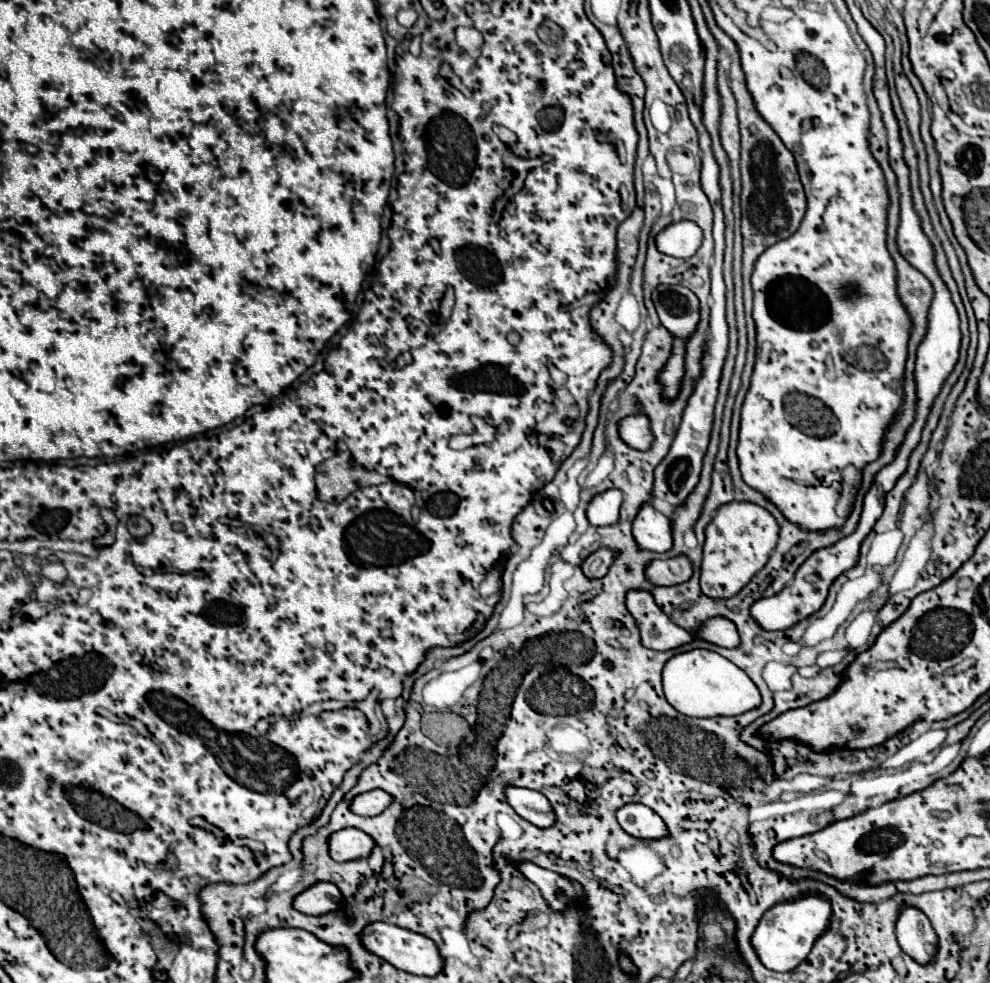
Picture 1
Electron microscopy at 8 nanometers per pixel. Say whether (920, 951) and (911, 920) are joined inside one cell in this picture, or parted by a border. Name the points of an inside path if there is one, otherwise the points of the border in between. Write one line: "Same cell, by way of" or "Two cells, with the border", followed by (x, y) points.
Same cell, by way of (914, 936)

